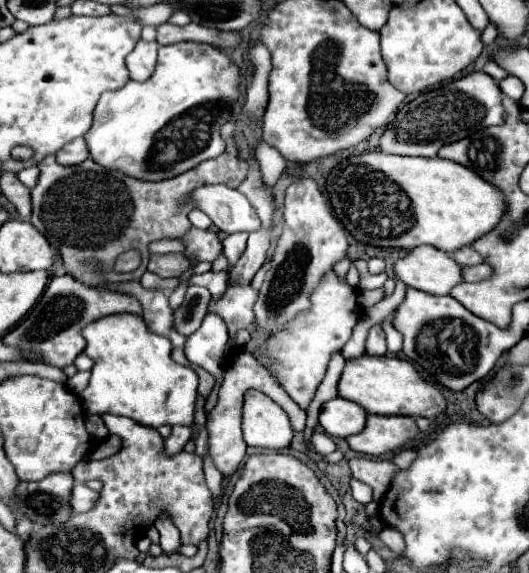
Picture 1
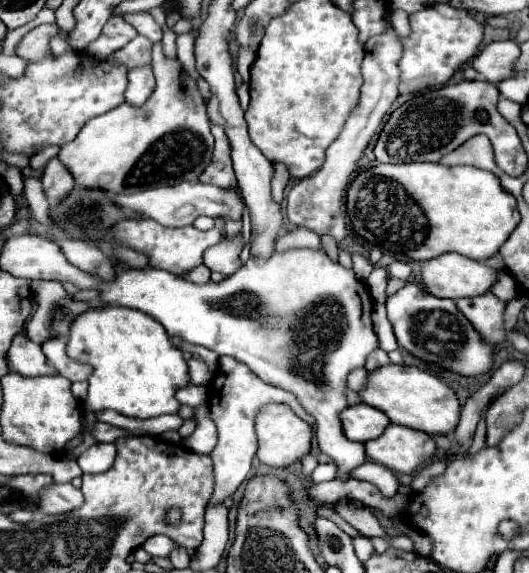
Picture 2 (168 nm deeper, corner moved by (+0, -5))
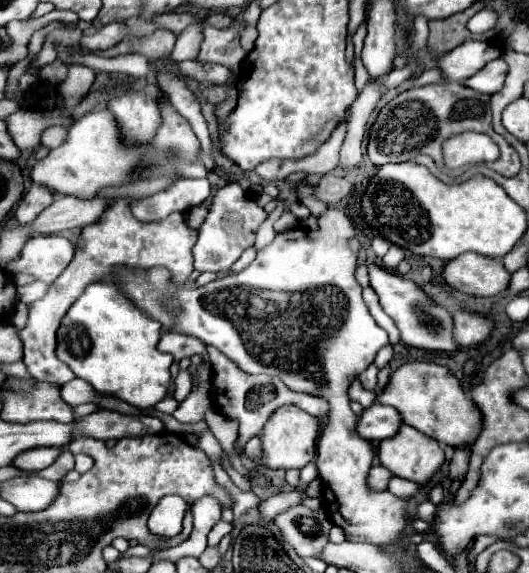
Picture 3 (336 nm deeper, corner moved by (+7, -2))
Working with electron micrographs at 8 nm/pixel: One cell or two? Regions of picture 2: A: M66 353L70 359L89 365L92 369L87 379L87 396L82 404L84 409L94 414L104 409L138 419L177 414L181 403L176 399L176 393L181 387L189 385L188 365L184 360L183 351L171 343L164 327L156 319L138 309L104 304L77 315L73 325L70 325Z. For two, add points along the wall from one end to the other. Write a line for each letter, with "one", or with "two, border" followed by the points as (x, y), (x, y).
A: one

